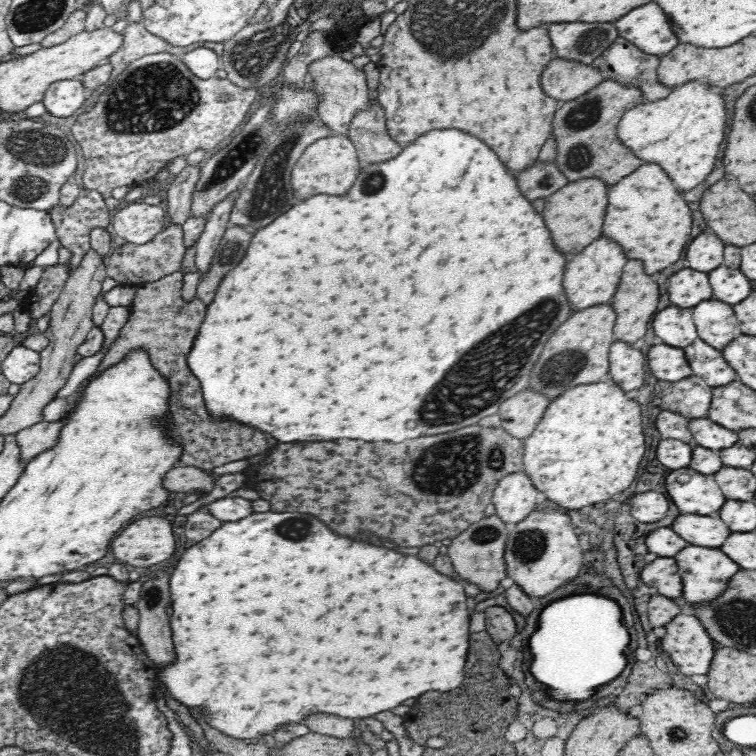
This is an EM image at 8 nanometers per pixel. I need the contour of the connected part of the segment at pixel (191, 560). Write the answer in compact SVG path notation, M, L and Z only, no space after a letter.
M264 512L264 513L252 513L250 516L237 520L236 522L222 523L220 528L217 528L208 538L197 542L196 545L191 546L184 552L184 556L180 558L178 566L174 568L173 573L170 575L169 591L172 596L172 608L174 608L174 614L172 614L172 620L170 620L170 626L172 626L172 638L174 638L174 650L176 650L176 658L172 658L168 664L164 666L156 666L156 681L163 689L165 697L168 702L180 703L189 709L192 716L196 718L196 721L202 726L208 725L210 729L216 729L218 733L226 735L230 739L238 739L238 741L244 741L244 743L255 743L256 741L264 742L267 736L276 734L278 728L282 726L290 726L290 724L304 724L304 720L312 714L336 714L336 716L344 716L344 718L356 720L363 719L366 716L374 716L378 712L386 712L386 710L392 710L396 706L400 706L404 700L408 698L418 698L422 696L424 692L428 690L440 690L440 692L448 692L452 688L458 688L460 686L460 680L462 680L462 674L464 674L464 664L466 664L466 654L468 654L468 606L466 606L466 594L462 590L463 584L460 582L454 582L442 574L438 574L432 566L420 562L416 556L404 556L404 554L398 554L398 552L388 552L386 548L378 548L378 546L372 546L372 544L366 544L366 542L360 542L360 540L350 540L350 538L342 538L342 536L336 536L334 532L330 532L328 527L324 526L322 521L318 521L316 517L312 515L304 515L297 512Z

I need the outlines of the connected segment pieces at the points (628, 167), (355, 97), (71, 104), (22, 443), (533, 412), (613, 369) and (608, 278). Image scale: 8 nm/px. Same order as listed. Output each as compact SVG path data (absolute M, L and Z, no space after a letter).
M612 80L601 82L586 95L560 103L551 124L551 135L557 147L554 163L567 183L596 178L610 188L641 165L640 159L632 155L616 137L616 128L627 110L642 103L646 103L646 99L638 87L624 87Z
M336 53L310 63L308 79L312 79L313 88L319 94L317 109L319 118L334 134L349 136L349 128L354 115L371 107L374 93L368 88L366 75L350 61L342 59Z
M79 78L52 83L43 96L43 104L50 114L64 118L84 106L88 92Z
M176 271L160 280L136 286L136 294L130 304L130 316L126 324L120 328L116 340L108 346L96 373L83 380L77 392L70 396L72 409L67 414L68 416L57 422L40 422L15 436L21 450L21 458L30 460L41 452L54 448L73 410L81 400L84 400L86 388L92 379L98 378L108 368L126 360L136 349L144 349L148 353L153 368L168 382L171 389L171 396L168 400L168 415L171 424L169 432L164 437L168 437L174 445L180 447L177 466L193 466L210 472L216 466L222 466L234 460L250 459L253 456L264 454L270 448L268 436L262 432L237 424L233 420L213 422L206 412L201 385L188 367L187 355L204 320L207 306L197 297L192 302L185 302L182 299L180 295L182 277L182 273Z
M528 388L518 392L500 404L497 413L501 418L501 428L514 438L527 439L542 420L550 403L550 399L531 392Z
M614 341L609 350L609 375L624 392L636 390L644 384L647 361L644 354L630 347L628 343Z
M604 236L592 242L588 248L584 248L584 252L576 254L574 260L566 264L566 272L564 272L564 290L566 290L568 305L572 307L572 313L599 304L610 304L626 261L622 248L618 244L612 244Z

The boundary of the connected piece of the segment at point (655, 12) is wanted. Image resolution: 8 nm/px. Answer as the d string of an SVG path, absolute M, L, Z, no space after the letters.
M655 1L628 12L614 23L620 37L648 55L662 58L679 45L670 19Z

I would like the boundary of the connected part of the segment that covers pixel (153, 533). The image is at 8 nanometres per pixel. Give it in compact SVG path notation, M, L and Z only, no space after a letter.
M156 515L126 524L112 540L114 558L135 568L149 568L174 554L174 532L170 521Z

